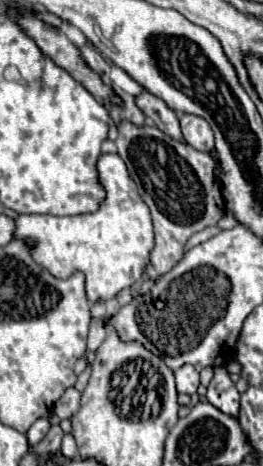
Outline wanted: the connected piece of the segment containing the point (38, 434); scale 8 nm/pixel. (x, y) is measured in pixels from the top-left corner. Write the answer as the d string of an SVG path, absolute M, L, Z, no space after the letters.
M38 419L38 421L34 421L34 425L32 425L32 427L28 429L28 433L26 433L30 447L38 445L38 443L44 439L44 435L48 433L48 429L50 429L50 421L48 421L48 419Z

